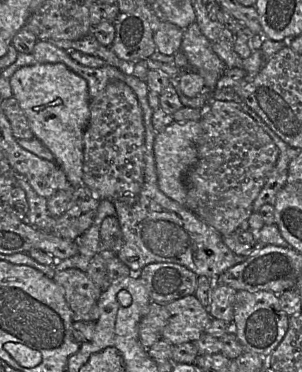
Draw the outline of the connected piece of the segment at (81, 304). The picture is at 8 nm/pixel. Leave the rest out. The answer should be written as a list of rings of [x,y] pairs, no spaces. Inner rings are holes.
[[[67,269],[57,272],[53,280],[63,289],[74,322],[95,322],[98,319],[97,302],[102,291],[96,287],[86,272]]]

